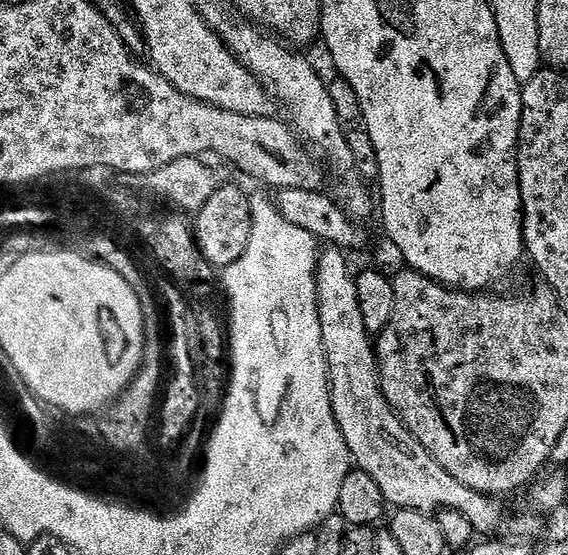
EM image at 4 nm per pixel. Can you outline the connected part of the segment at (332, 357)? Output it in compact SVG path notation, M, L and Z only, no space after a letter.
M325 247L320 250L317 258L317 306L319 307L319 327L321 328L321 334L323 335L323 351L325 352L325 358L327 359L327 367L329 368L329 394L331 395L331 407L333 408L333 414L335 415L335 423L339 423L339 431L343 435L343 439L347 443L348 451L352 462L356 465L356 468L360 472L366 473L369 478L373 479L378 484L380 491L383 492L386 504L390 506L397 506L395 508L402 509L410 512L424 512L433 513L438 509L449 509L453 511L459 511L461 515L466 516L467 521L471 523L473 530L476 534L483 537L494 536L495 533L501 530L507 525L507 515L499 515L499 509L491 505L495 499L494 496L486 493L480 493L477 490L469 488L467 485L462 485L460 482L451 477L449 473L435 461L434 457L427 452L425 447L421 445L417 438L413 437L409 433L407 426L400 420L396 411L389 405L388 399L384 395L384 391L381 389L381 377L378 373L377 354L375 352L374 342L371 340L371 334L363 327L363 315L361 314L361 308L359 307L359 295L357 294L357 283L355 280L354 270L349 270L349 265L345 262L346 254L337 247Z

